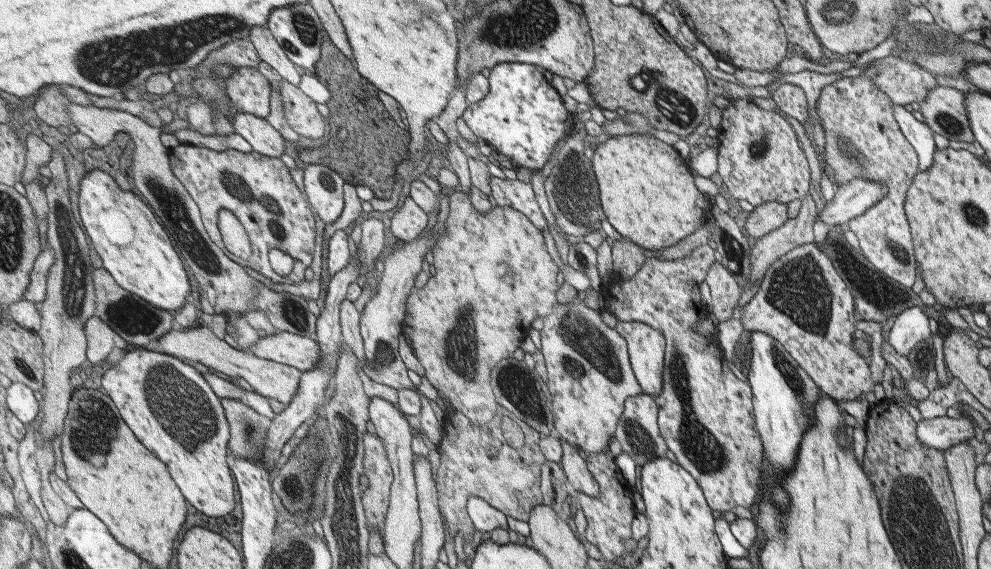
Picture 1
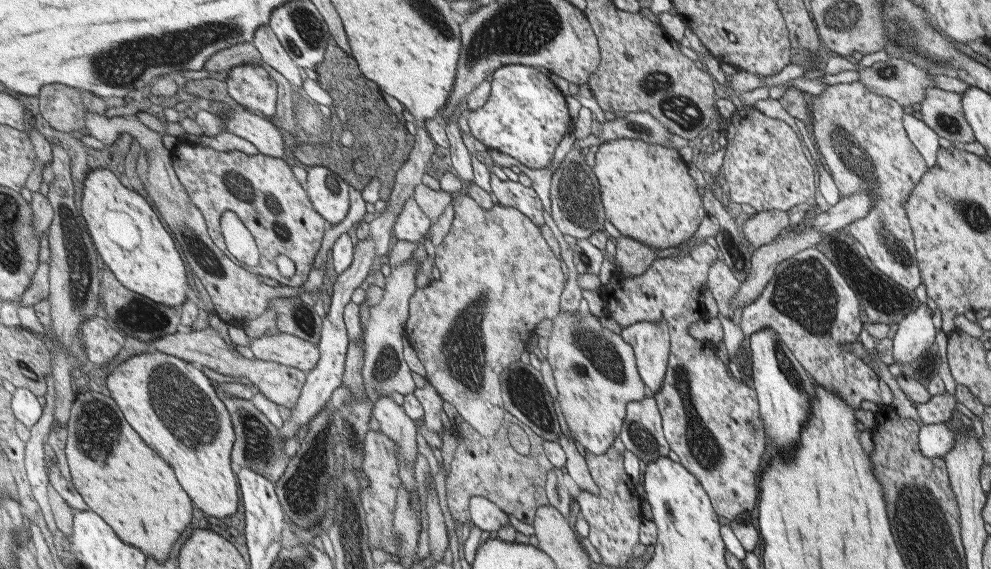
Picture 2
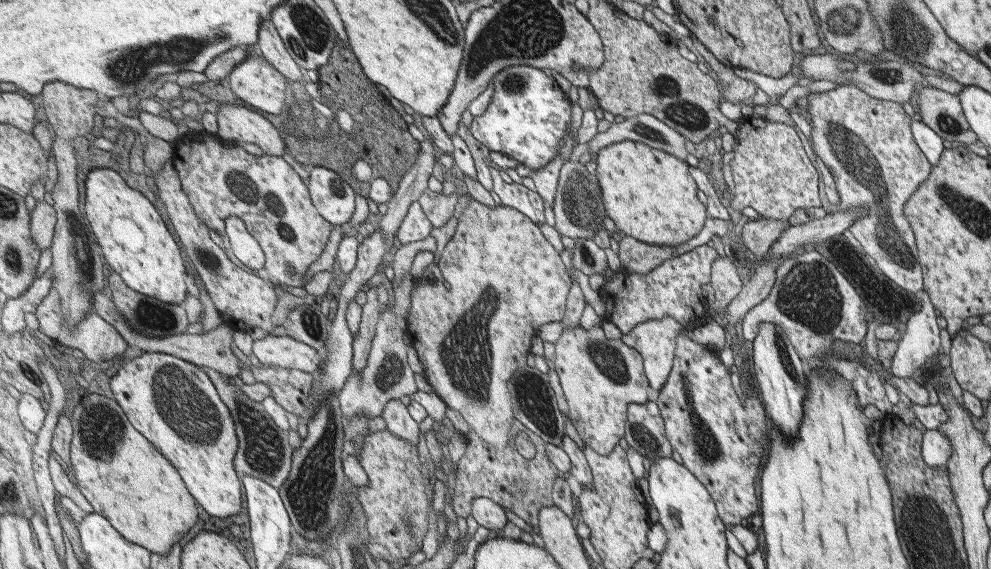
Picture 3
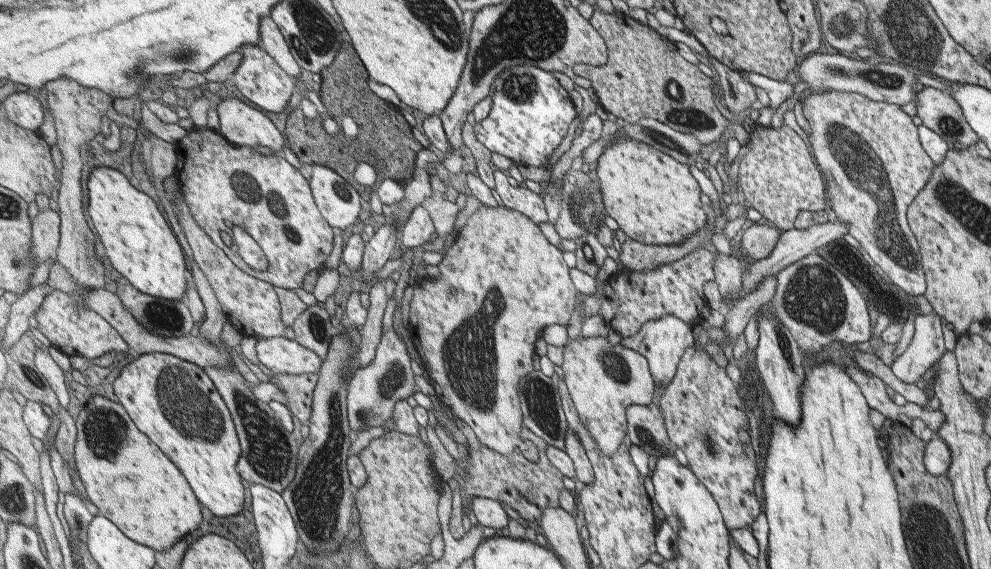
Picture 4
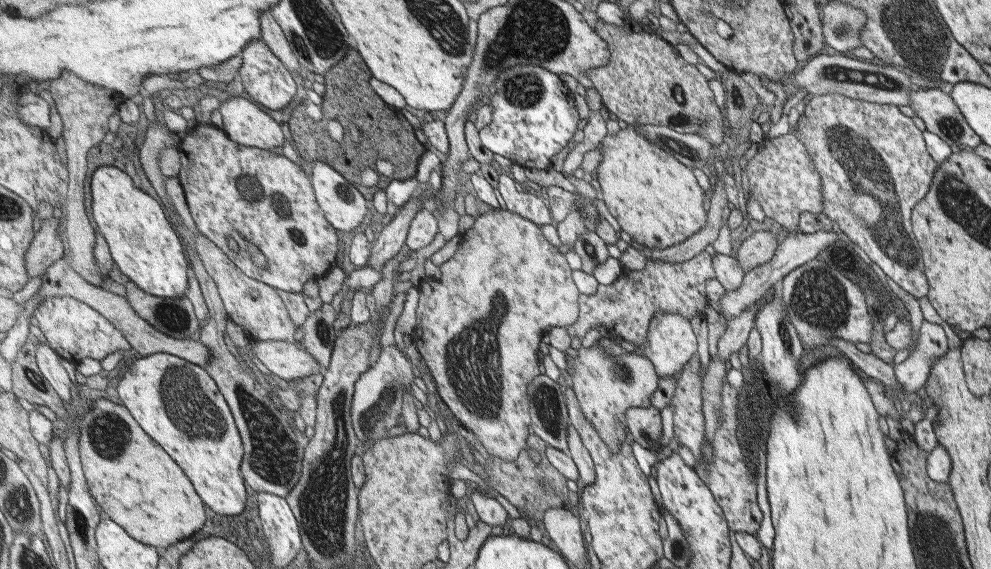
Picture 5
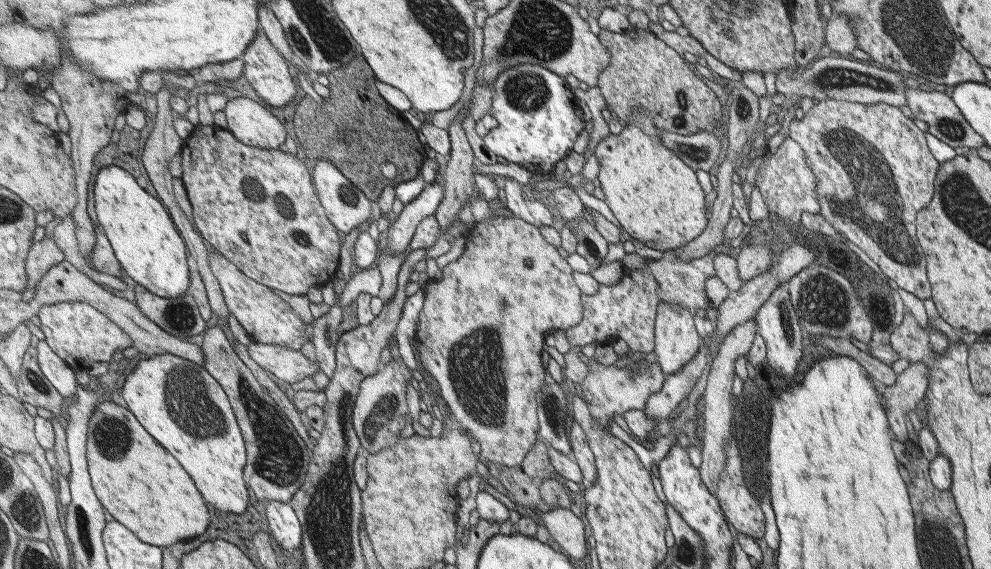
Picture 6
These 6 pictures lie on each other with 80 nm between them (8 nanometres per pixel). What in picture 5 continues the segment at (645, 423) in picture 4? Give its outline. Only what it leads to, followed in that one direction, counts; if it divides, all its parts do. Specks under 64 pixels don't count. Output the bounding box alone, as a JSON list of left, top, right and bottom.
[625,406,671,455]

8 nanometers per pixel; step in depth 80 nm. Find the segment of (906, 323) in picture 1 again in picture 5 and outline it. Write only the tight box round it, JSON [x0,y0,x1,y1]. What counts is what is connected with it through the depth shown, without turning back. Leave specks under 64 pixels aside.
[884,321,948,400]

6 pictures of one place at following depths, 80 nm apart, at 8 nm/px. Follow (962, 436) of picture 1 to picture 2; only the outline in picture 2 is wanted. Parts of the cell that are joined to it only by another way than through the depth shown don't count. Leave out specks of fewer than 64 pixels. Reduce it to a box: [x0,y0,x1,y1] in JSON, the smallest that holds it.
[918,423,957,459]

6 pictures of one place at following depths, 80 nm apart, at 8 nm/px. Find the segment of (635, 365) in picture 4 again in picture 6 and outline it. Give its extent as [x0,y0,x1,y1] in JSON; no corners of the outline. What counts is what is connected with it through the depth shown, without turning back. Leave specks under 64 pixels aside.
[579,358,665,431]

